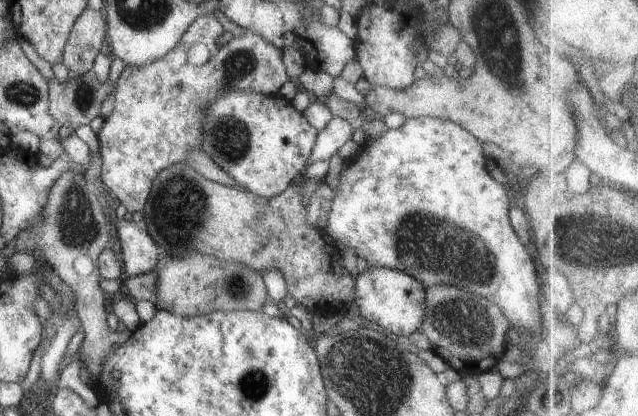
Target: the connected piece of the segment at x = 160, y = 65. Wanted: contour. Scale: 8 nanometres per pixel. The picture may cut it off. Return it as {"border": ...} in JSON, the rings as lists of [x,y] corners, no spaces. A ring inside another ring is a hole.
{"border":[[[215,17],[195,18],[177,46],[163,58],[139,68],[126,65],[119,77],[113,111],[103,118],[103,125],[96,134],[100,142],[101,185],[119,199],[127,212],[142,212],[159,172],[179,163],[186,164],[191,151],[203,151],[202,126],[208,106],[232,88],[267,96],[279,94],[279,89],[289,80],[285,67],[282,52],[262,36],[250,30],[238,38],[226,36]]]}

